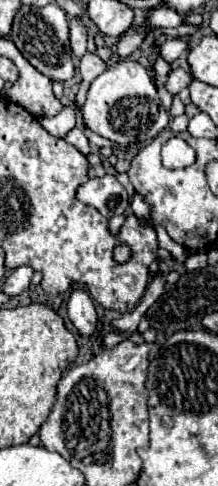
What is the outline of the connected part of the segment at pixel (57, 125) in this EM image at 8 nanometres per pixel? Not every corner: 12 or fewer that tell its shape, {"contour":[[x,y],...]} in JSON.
{"contour":[[75,108],[39,124],[55,138],[65,138],[75,128]]}

